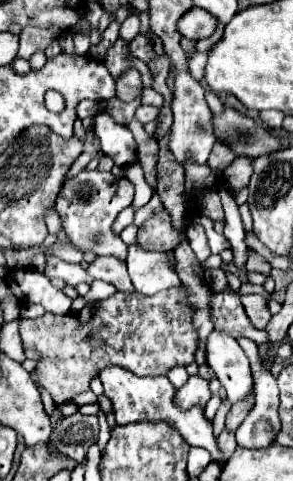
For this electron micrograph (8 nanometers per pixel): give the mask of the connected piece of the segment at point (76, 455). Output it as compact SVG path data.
M80 411L64 417L50 433L48 439L62 455L82 463L86 459L86 451L92 443L98 441L98 417L82 415Z

